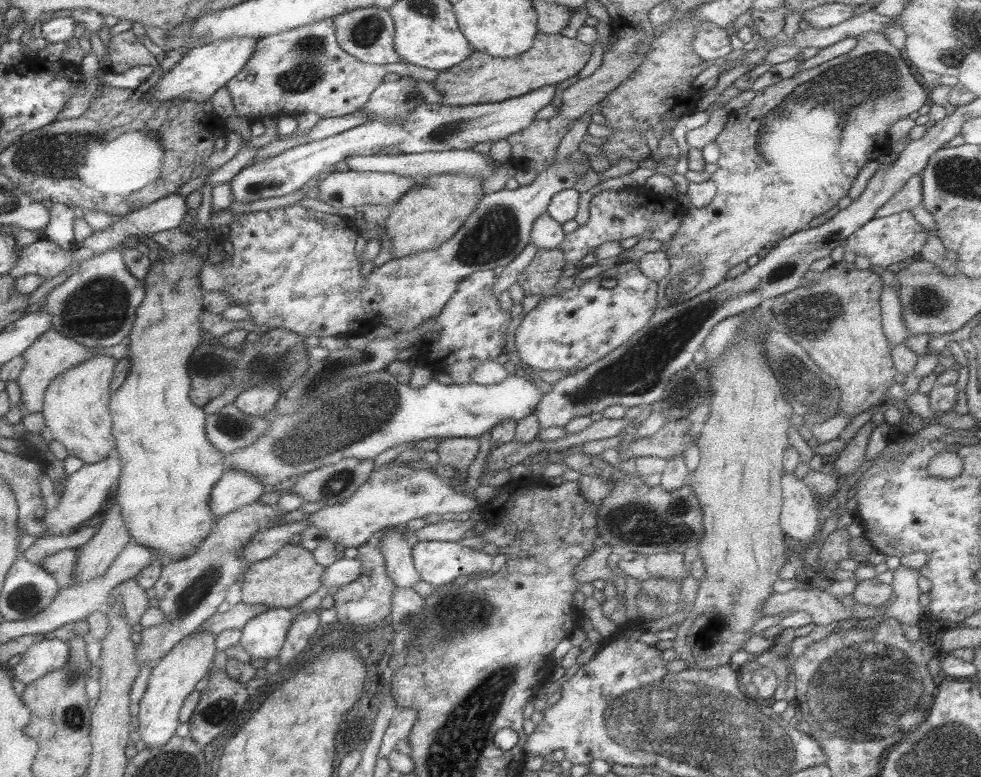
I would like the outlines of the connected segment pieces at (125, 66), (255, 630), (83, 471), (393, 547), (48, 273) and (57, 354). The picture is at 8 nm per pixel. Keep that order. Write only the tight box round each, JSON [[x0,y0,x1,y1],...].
[[108,29,165,81],[240,608,294,660],[43,455,122,536],[380,529,421,588],[10,239,75,281],[16,329,102,413]]

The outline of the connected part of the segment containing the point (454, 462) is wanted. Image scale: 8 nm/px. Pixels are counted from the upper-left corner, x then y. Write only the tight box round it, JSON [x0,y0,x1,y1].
[436,437,480,476]

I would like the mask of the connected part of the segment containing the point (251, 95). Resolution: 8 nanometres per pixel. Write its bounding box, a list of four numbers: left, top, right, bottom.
[227,18,392,121]

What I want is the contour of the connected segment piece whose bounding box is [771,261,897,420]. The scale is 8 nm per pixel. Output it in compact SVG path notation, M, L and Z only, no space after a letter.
M845 261L835 263L823 272L809 271L805 279L814 282L814 285L805 287L803 284L776 297L771 308L775 314L775 324L781 327L790 339L796 340L824 372L835 378L842 394L839 413L852 420L858 414L876 408L884 394L887 394L895 383L894 376L897 370L893 365L890 342L883 332L879 299L884 284L881 276L874 274L870 269L861 270L855 263Z

